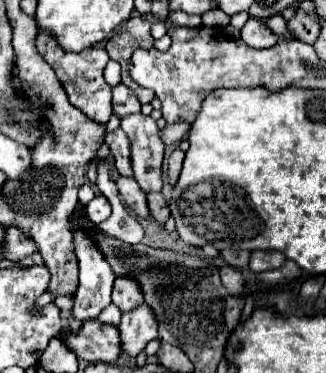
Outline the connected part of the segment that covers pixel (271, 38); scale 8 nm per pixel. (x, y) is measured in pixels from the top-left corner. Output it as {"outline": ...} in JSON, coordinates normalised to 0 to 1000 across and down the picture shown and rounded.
{"outline":[[[764,48],[739,80],[739,107],[758,113],[770,129],[831,129],[837,118],[850,118],[856,102],[825,80],[825,70],[813,70],[807,54]]]}

